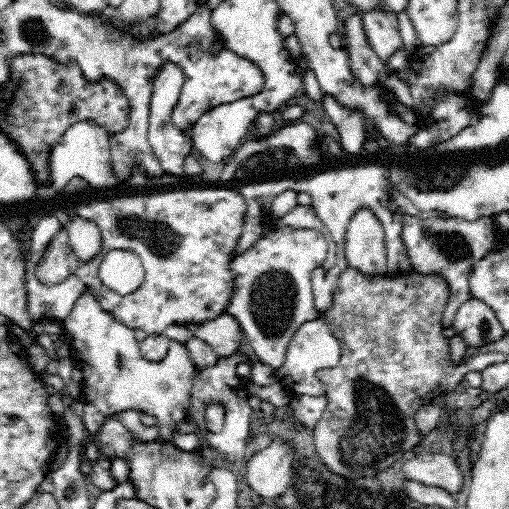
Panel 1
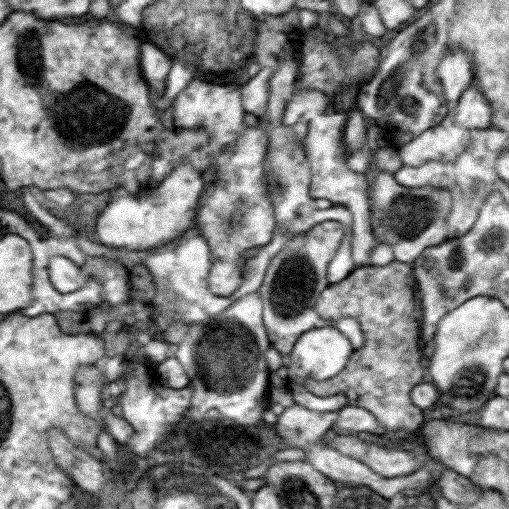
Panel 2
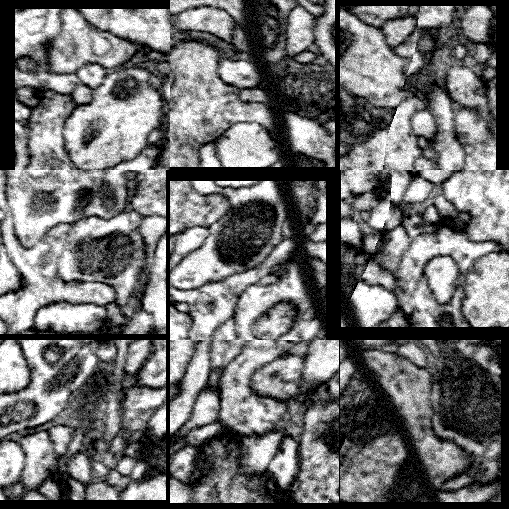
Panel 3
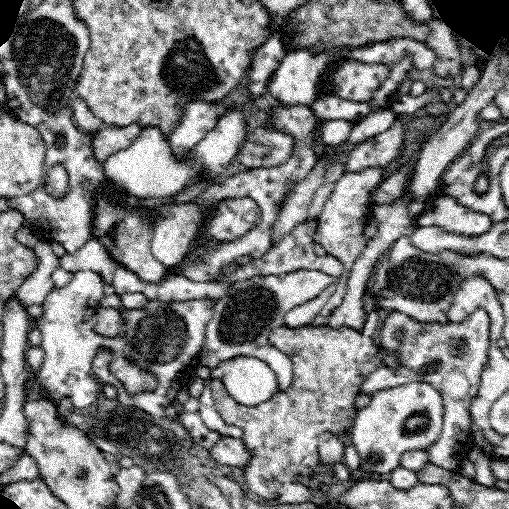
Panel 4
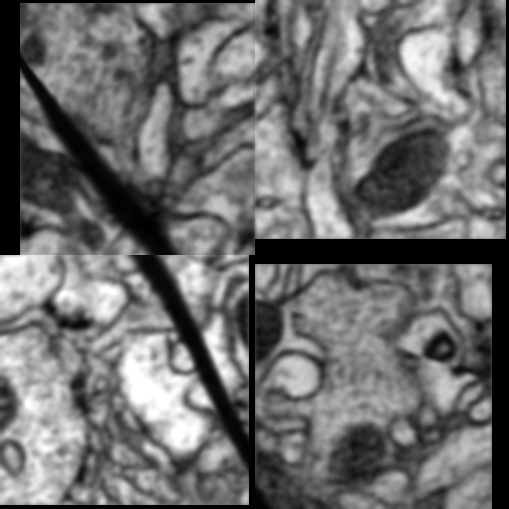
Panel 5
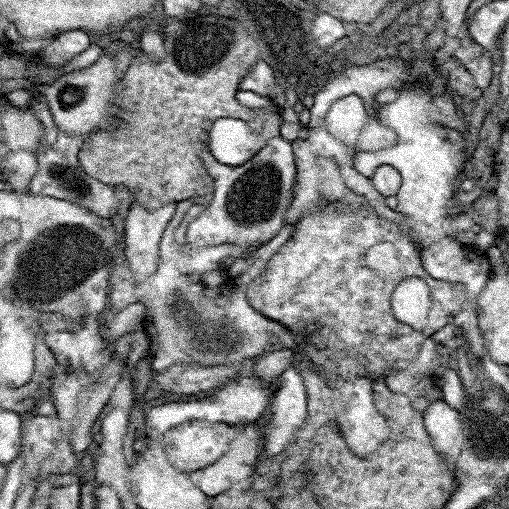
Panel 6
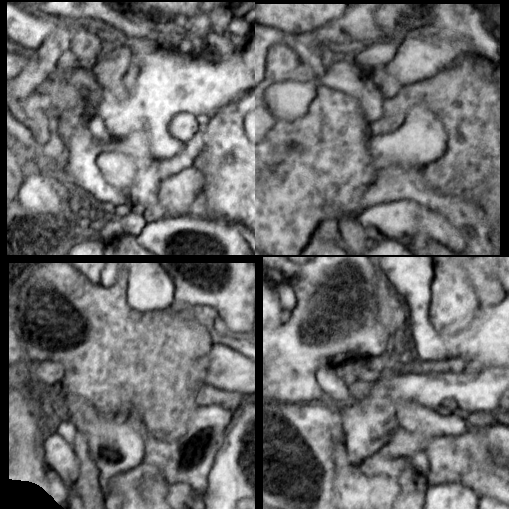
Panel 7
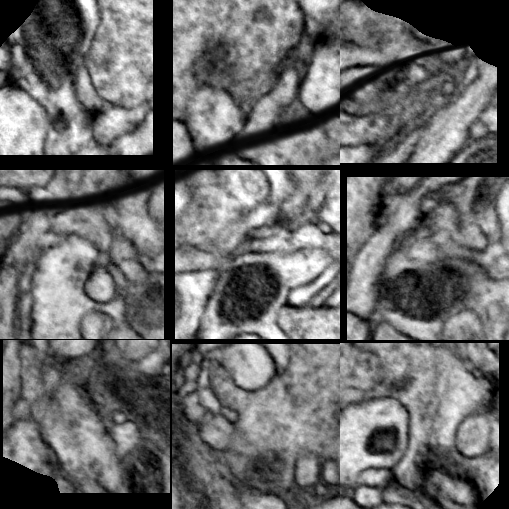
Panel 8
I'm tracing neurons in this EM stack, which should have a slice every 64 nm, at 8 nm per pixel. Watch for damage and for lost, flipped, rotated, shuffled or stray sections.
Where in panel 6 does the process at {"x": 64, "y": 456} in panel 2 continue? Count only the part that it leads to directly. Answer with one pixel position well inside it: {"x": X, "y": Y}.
{"x": 478, "y": 61}

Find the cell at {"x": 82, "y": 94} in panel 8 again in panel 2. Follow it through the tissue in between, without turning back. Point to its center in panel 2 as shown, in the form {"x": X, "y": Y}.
{"x": 63, "y": 198}

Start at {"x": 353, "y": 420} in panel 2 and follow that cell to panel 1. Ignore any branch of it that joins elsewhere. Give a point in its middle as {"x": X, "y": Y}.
{"x": 307, "y": 410}

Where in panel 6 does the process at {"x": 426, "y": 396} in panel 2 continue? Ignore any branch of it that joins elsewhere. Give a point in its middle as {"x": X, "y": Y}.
{"x": 152, "y": 43}

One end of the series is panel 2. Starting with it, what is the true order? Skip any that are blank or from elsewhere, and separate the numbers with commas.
2, 3, 4, 8, 5, 6, 7, 1

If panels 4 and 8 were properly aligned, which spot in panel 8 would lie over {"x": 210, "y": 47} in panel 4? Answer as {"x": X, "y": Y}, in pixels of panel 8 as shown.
{"x": 241, "y": 46}

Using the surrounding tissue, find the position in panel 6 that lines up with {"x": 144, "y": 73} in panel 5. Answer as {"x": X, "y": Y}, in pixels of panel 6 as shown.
{"x": 288, "y": 467}

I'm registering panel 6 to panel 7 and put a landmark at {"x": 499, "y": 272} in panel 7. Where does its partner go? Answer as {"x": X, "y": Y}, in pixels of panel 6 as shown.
{"x": 232, "y": 490}

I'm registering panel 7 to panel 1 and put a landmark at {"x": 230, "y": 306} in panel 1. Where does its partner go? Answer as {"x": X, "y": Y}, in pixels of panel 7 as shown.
{"x": 200, "y": 212}

